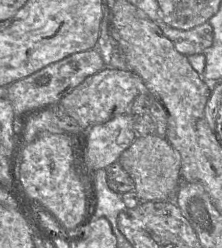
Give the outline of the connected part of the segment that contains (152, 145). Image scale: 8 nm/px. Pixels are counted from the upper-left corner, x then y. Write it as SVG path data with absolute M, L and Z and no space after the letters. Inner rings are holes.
M156 134L136 137L133 143L120 155L118 162L134 181L140 201L173 200L181 182L180 156L166 137Z

